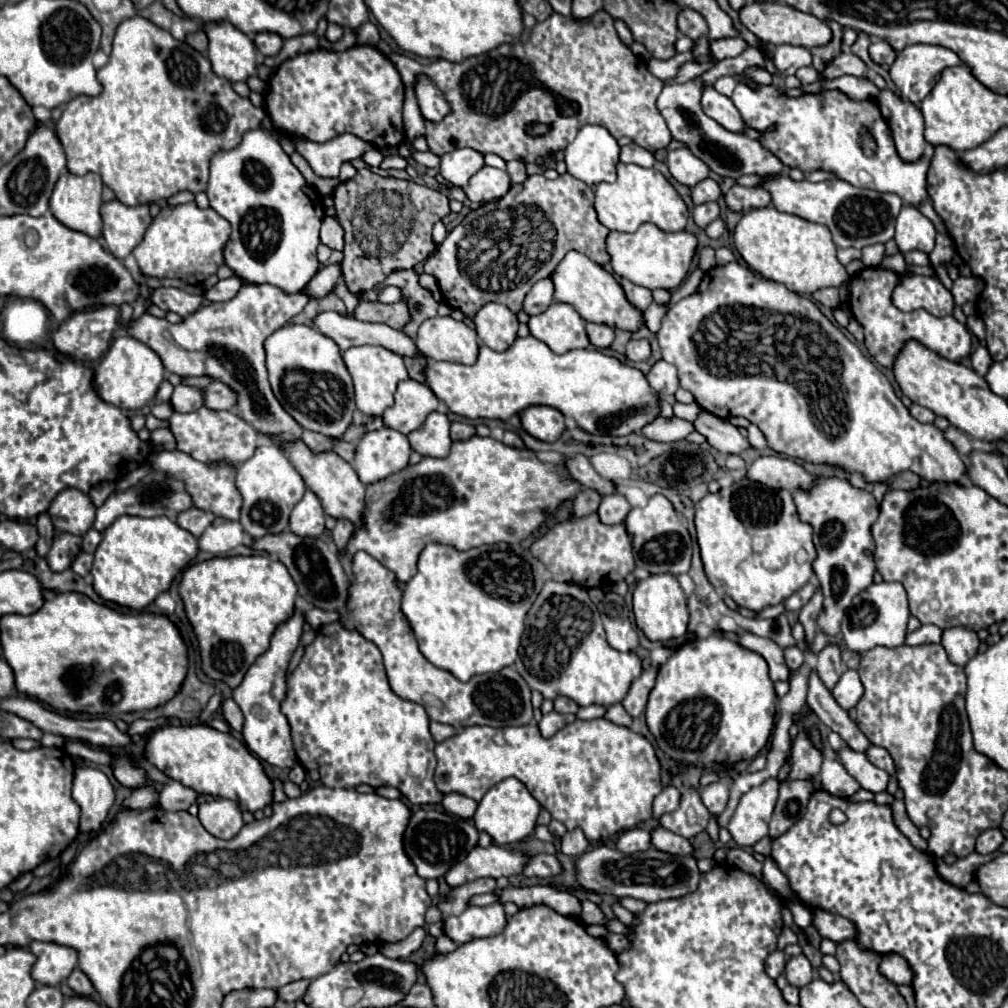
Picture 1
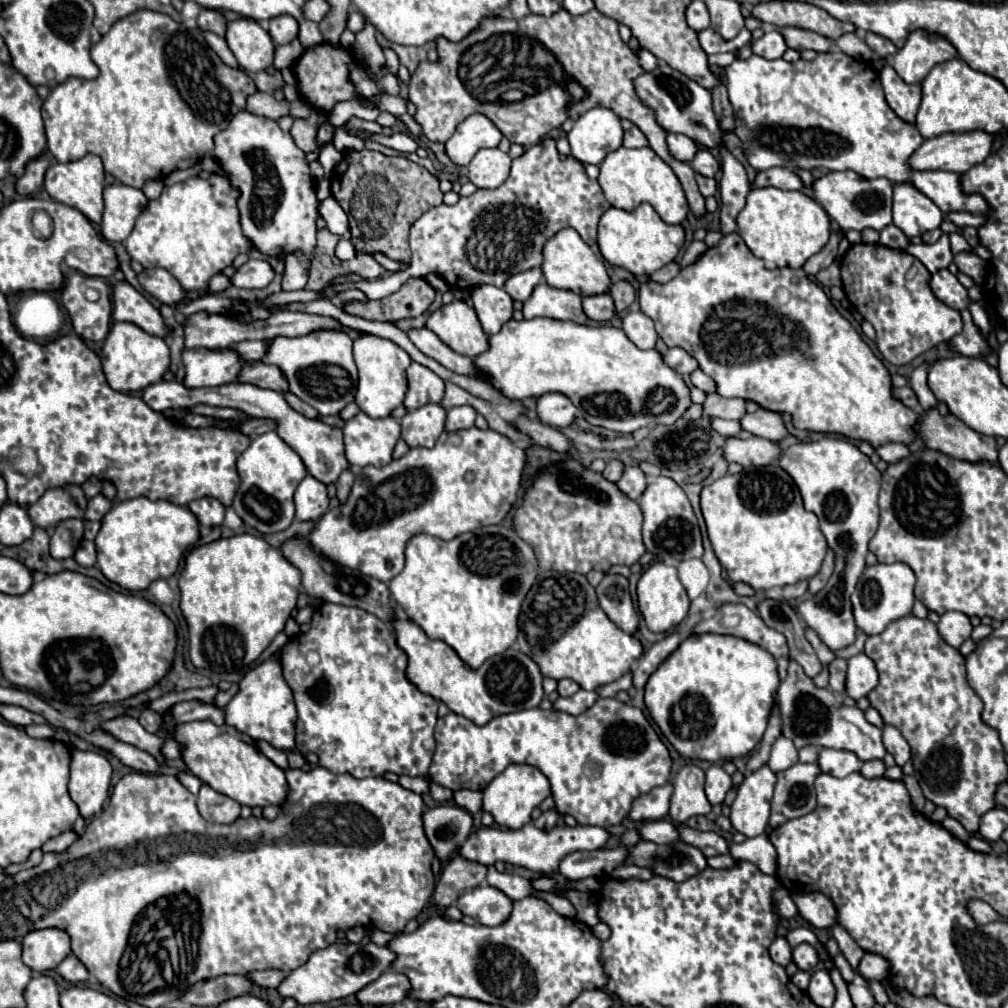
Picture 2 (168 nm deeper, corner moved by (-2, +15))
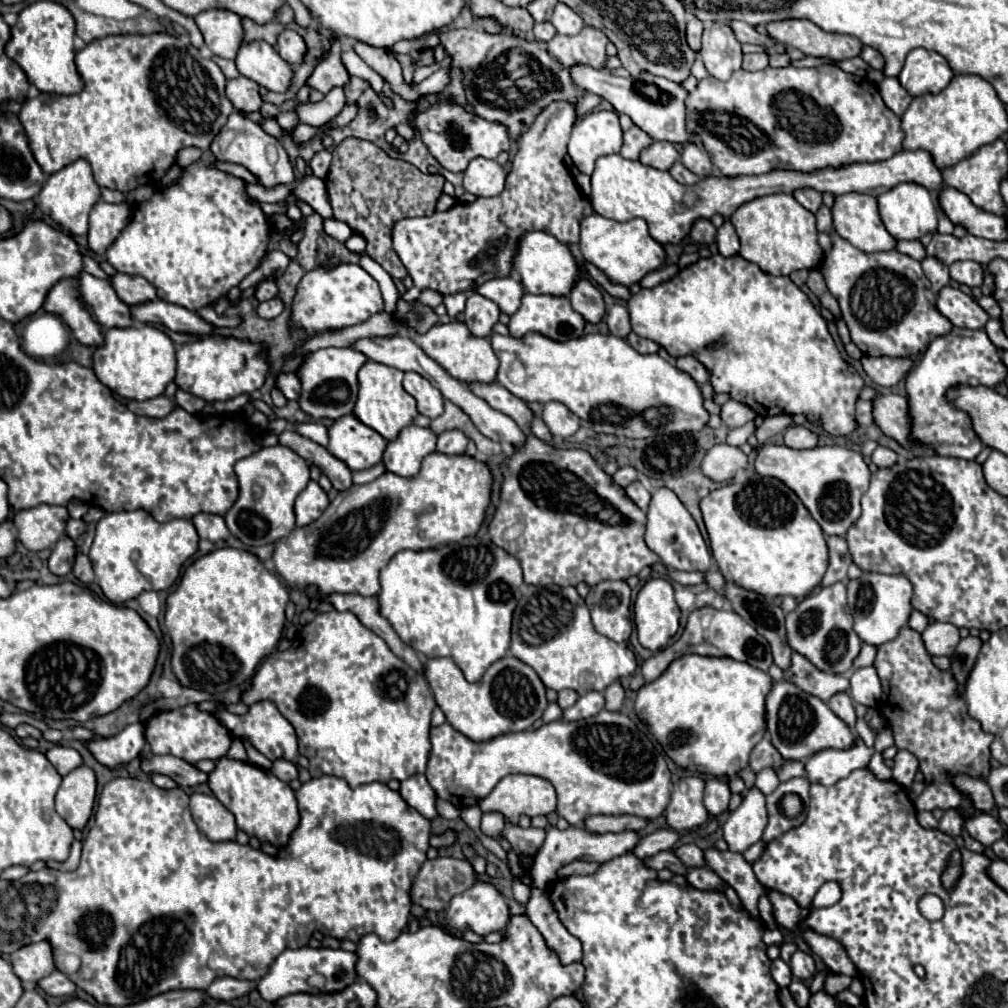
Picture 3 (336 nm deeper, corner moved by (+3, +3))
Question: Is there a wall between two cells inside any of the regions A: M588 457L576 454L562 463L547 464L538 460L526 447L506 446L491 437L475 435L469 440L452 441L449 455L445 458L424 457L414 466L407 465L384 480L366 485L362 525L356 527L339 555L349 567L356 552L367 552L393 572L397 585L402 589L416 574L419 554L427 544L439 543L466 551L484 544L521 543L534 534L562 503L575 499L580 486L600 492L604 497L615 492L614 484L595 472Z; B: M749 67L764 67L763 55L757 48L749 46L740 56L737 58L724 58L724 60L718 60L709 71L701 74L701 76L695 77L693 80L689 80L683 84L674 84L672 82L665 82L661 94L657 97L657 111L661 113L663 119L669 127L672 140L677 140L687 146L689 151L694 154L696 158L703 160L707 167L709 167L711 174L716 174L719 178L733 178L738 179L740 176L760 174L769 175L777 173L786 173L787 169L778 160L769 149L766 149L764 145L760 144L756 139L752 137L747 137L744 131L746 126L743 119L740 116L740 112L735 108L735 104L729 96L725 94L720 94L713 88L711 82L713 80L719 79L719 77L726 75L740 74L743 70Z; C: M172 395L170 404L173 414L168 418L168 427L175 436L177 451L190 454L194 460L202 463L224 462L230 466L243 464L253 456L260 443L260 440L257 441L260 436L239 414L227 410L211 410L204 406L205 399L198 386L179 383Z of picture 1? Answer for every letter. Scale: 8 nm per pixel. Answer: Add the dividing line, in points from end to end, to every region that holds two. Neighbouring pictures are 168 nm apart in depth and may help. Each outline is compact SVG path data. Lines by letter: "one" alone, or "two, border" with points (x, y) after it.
A: two, border (562, 462), (564, 469), (579, 486)
B: two, border (710, 84), (706, 84), (701, 90), (699, 99), (701, 108), (730, 131), (743, 133)
C: two, border (203, 404), (195, 411), (173, 411)

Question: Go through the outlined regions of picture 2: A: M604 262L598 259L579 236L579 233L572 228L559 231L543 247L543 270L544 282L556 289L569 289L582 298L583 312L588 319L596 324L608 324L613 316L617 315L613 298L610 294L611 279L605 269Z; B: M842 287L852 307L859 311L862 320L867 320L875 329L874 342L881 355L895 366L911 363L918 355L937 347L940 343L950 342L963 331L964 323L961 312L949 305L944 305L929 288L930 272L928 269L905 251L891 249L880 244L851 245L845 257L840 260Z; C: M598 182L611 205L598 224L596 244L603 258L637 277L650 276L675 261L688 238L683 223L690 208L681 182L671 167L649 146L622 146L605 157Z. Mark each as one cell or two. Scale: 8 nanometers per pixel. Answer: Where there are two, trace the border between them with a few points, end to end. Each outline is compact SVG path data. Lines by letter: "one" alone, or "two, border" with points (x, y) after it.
A: two, border (609, 292), (584, 296), (582, 298)
B: one
C: two, border (611, 207), (614, 206), (632, 211), (640, 203), (646, 202), (666, 222), (682, 224)

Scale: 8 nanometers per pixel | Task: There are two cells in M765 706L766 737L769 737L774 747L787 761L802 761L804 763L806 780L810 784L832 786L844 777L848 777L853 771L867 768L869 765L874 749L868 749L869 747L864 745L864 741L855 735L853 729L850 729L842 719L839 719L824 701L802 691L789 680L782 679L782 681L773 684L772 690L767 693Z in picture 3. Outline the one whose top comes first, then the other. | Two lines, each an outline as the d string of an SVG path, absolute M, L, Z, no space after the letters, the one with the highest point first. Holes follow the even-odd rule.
M782 679L773 684L772 690L767 693L765 706L766 737L789 762L804 762L821 749L847 749L854 742L853 729L839 719L824 701L802 691L789 680Z
M855 735L847 749L821 749L804 760L806 780L810 784L832 786L858 769L867 768L874 749L868 749Z

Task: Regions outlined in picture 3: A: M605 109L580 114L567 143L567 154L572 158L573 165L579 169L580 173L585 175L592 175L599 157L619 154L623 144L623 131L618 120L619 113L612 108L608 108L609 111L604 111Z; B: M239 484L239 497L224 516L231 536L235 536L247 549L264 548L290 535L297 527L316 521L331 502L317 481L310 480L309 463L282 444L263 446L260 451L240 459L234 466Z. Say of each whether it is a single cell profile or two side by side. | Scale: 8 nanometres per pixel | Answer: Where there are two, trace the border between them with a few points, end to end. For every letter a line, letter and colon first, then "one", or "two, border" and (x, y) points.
A: one
B: two, border (310, 480), (294, 501), (296, 525)

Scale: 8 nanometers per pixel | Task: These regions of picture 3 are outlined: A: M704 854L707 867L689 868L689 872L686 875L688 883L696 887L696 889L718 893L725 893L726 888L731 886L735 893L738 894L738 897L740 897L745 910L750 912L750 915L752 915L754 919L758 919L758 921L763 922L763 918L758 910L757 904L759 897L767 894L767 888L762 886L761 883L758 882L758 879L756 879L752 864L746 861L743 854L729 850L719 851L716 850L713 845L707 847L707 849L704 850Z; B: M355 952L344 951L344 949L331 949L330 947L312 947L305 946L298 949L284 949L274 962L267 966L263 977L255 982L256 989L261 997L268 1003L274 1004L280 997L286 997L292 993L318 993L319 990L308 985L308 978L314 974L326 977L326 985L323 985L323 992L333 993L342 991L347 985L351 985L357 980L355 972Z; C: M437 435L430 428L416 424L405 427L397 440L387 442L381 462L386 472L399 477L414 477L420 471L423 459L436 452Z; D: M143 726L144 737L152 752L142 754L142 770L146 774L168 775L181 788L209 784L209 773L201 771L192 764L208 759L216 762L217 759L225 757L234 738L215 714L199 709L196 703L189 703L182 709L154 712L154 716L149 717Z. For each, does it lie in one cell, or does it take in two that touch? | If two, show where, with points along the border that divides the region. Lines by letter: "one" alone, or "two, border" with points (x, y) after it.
A: two, border (707, 867), (711, 868), (729, 885)
B: one
C: one
D: two, border (151, 754), (172, 754), (193, 763)

